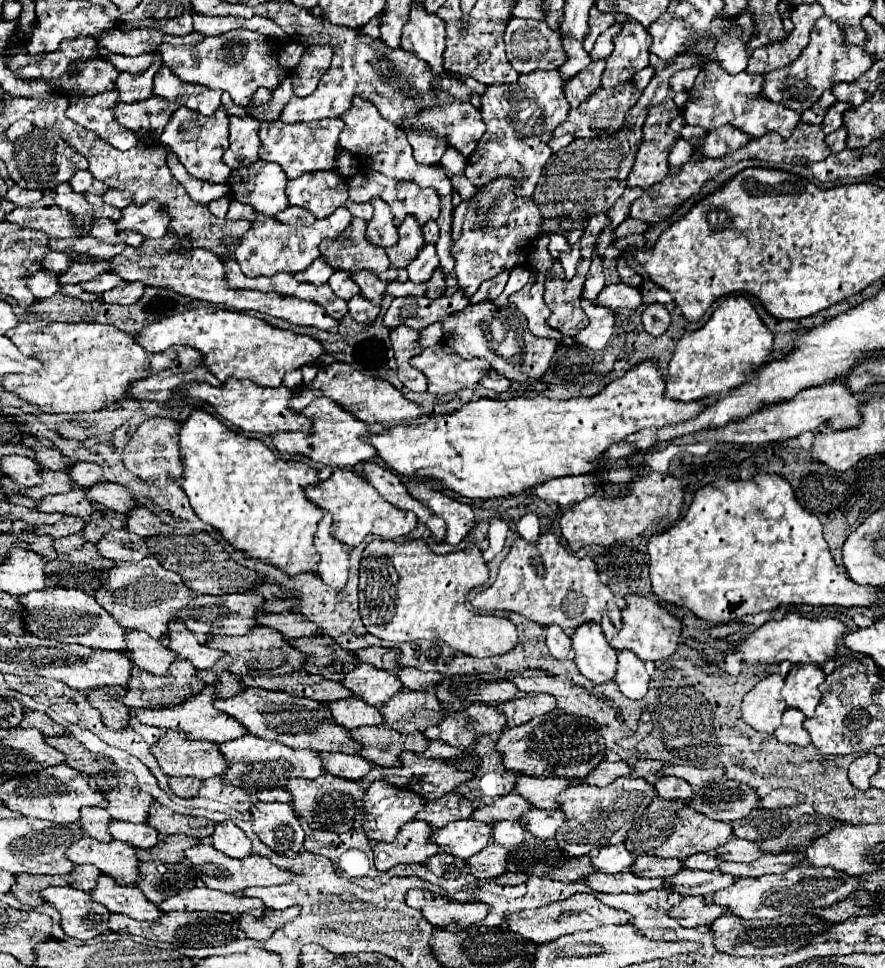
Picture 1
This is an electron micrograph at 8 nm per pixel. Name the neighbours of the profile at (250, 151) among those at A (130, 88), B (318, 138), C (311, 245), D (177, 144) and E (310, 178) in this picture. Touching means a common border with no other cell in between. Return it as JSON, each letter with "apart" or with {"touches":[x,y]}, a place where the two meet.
{"A":"apart","B":{"touches":[259,140]},"C":"apart","D":{"touches":[228,144]},"E":"apart"}

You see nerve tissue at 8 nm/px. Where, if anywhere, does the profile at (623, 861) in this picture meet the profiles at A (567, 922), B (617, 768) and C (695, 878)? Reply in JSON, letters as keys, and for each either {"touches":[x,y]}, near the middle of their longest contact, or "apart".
{"A":"apart","B":"apart","C":"apart"}

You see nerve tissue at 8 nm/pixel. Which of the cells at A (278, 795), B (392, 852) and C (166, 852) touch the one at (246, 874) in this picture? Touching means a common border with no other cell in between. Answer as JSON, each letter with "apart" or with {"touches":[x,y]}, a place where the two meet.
{"A":"apart","B":"apart","C":{"touches":[191,847]}}

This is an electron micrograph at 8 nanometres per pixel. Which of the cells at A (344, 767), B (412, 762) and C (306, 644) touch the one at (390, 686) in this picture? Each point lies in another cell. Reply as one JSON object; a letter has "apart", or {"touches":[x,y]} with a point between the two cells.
{"A":"apart","B":"apart","C":{"touches":[350,671]}}

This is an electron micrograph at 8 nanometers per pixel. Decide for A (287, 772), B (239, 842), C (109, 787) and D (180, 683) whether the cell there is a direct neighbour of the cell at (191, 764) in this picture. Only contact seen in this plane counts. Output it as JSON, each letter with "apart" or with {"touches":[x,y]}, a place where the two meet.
{"A":{"touches":[225,758]},"B":"apart","C":"apart","D":"apart"}

